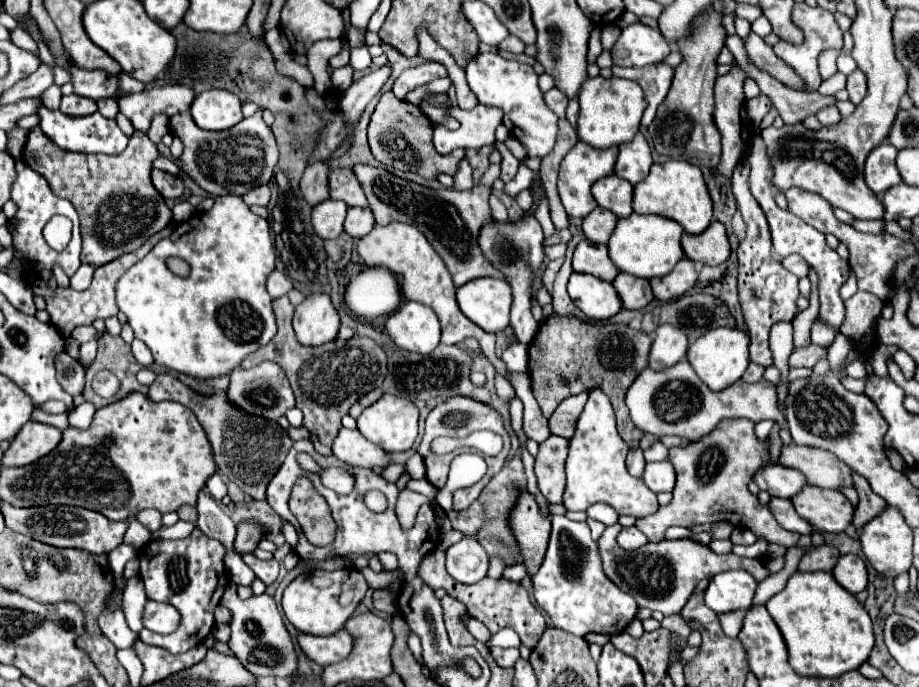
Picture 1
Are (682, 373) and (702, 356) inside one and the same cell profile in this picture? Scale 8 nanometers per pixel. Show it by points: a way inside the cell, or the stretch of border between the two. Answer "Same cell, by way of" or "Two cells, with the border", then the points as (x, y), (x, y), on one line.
Two cells, with the border (686, 360), (691, 364), (699, 379), (711, 391), (723, 391), (723, 389), (730, 387), (742, 378)

